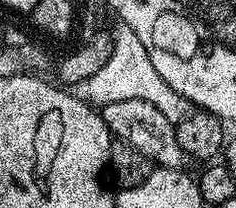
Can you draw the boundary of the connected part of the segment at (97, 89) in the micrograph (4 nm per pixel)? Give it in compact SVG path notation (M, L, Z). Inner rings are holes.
M121 24L115 27L108 60L100 68L100 72L96 72L96 76L87 78L84 83L86 101L101 108L108 104L116 104L116 100L148 100L148 104L160 108L160 112L164 112L164 116L168 116L170 122L177 124L185 120L188 113L186 99L181 98L171 86L164 84L160 72L152 68L152 60L144 44L140 44L136 32Z

